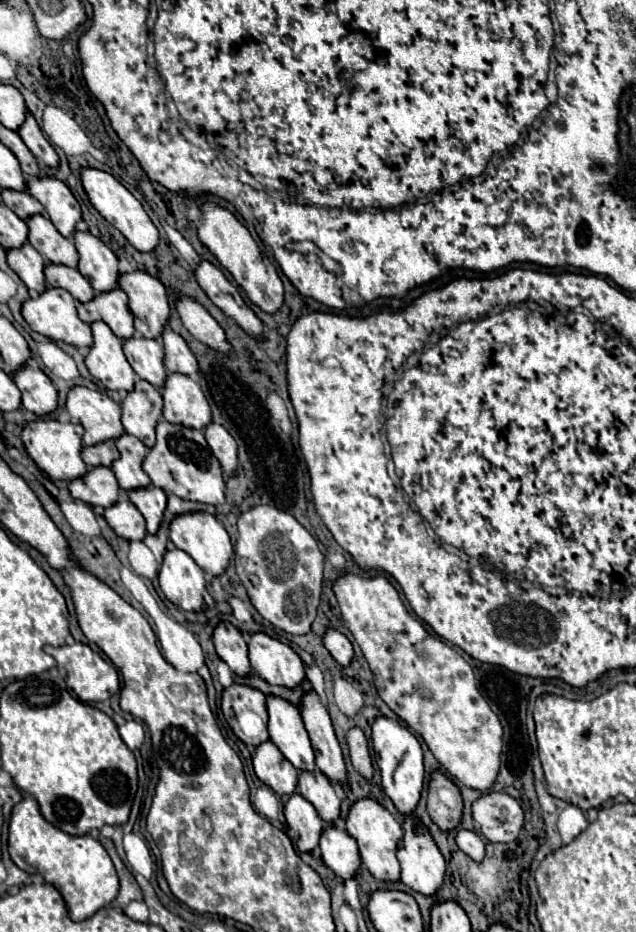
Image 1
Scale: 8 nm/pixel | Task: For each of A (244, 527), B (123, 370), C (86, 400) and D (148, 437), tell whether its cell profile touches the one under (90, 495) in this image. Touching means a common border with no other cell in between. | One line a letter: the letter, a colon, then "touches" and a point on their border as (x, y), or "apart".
A: apart
B: apart
C: apart
D: apart

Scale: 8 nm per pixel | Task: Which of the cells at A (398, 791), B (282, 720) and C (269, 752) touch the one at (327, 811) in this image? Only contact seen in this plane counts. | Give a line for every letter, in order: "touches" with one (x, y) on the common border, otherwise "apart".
A: apart
B: touches (307, 771)
C: touches (297, 781)

